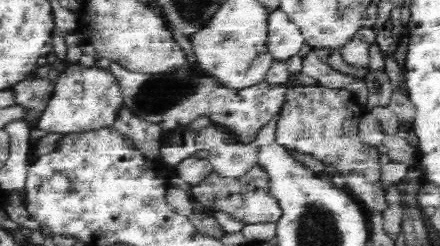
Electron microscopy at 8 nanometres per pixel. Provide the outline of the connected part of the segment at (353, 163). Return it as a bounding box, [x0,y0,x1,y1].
[275,85,388,214]

